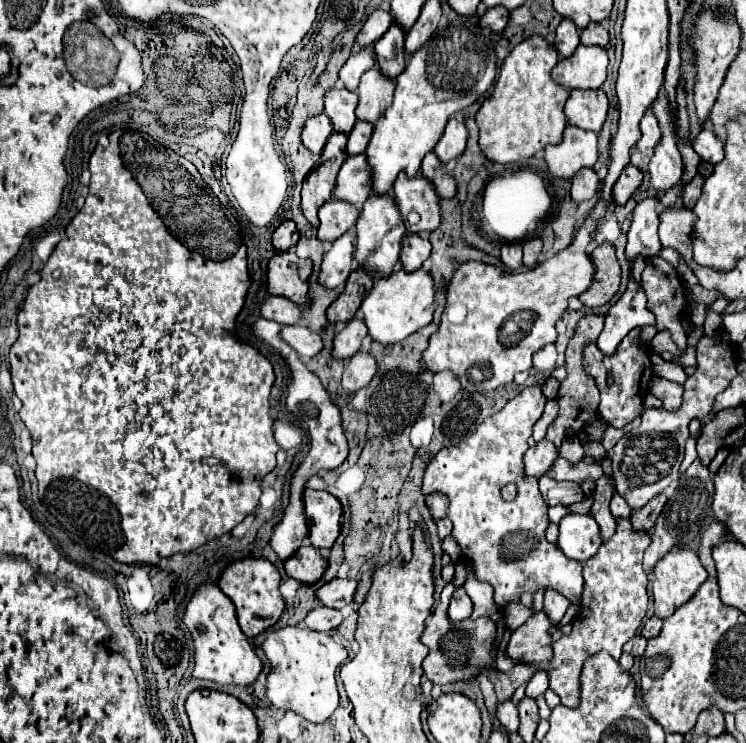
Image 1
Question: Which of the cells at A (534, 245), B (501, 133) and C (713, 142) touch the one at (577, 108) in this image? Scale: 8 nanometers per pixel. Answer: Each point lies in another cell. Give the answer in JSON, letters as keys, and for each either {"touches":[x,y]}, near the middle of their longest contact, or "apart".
{"A":"apart","B":{"touches":[563,109]},"C":"apart"}

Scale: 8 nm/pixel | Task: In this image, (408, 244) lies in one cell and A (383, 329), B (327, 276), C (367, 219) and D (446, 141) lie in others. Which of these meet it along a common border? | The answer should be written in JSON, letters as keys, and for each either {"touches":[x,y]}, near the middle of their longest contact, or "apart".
{"A":{"touches":[412,270]},"B":"apart","C":{"touches":[400,245]},"D":"apart"}

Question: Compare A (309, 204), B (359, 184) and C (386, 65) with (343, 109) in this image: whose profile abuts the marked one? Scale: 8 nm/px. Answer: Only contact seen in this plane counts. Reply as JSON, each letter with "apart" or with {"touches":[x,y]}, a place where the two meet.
{"A":{"touches":[340,132]},"B":"apart","C":"apart"}

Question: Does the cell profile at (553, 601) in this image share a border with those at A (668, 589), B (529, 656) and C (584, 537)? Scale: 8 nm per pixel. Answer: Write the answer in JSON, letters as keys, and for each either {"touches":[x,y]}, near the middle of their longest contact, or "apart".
{"A":"apart","B":{"touches":[549,617]},"C":"apart"}

